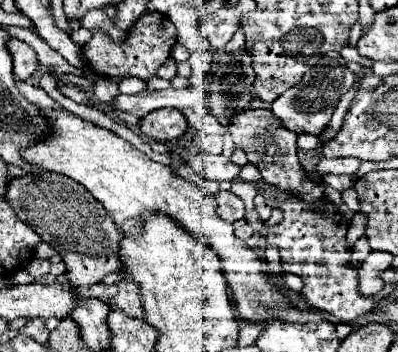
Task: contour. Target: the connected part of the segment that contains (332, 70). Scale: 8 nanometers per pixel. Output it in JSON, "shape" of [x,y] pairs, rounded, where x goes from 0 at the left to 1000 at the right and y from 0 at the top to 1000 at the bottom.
{"shape":[[[807,165],[796,188],[786,188],[781,205],[761,216],[751,239],[711,261],[686,295],[686,324],[711,347],[716,364],[726,364],[741,381],[786,381],[807,386],[832,347],[837,313],[852,290],[852,278],[867,261],[867,216],[887,216],[887,205],[872,193],[872,176],[862,165]]]}

